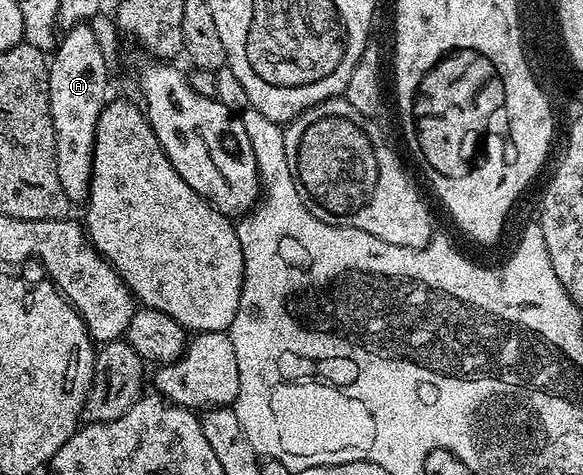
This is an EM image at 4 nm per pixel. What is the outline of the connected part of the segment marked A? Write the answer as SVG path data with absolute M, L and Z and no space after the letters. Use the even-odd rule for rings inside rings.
M91 25L70 26L63 34L48 63L50 112L56 133L58 180L66 191L69 203L76 204L87 199L88 189L92 183L92 153L96 143L98 120L110 98L110 71L102 58L98 37L94 36Z

